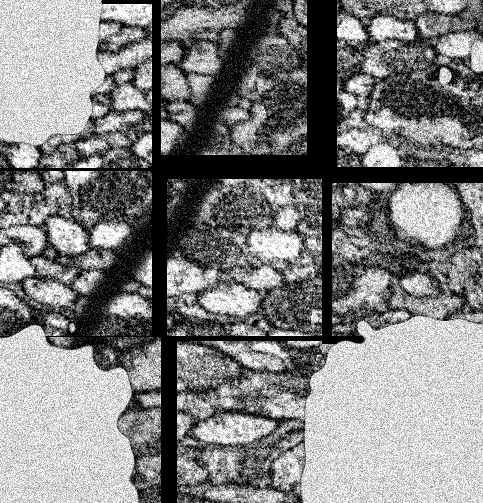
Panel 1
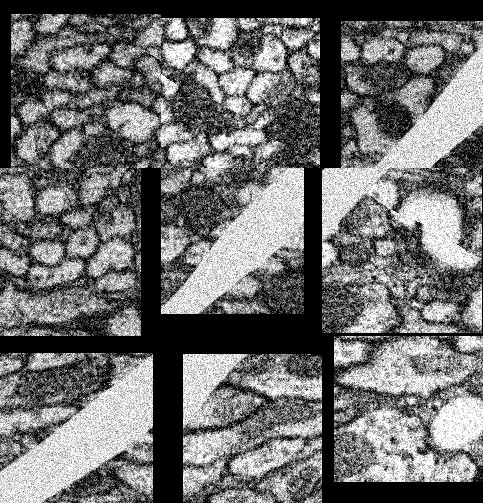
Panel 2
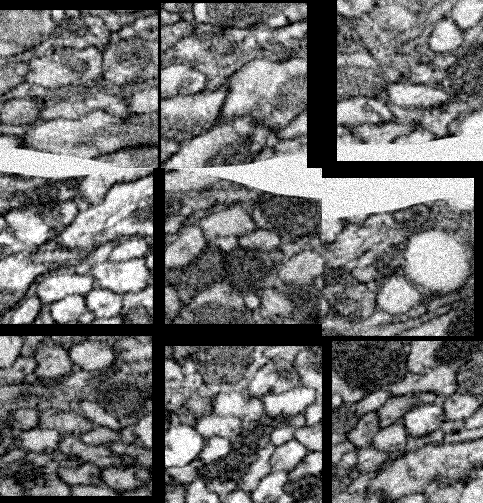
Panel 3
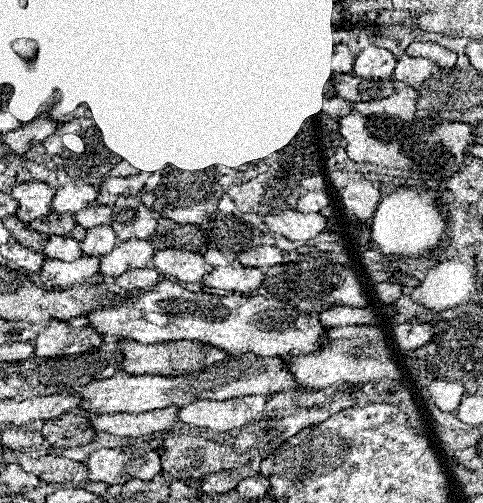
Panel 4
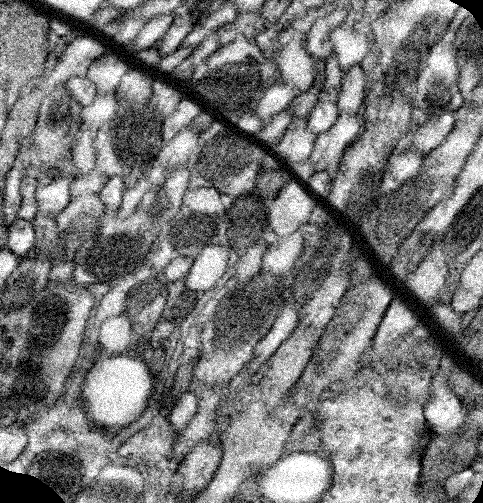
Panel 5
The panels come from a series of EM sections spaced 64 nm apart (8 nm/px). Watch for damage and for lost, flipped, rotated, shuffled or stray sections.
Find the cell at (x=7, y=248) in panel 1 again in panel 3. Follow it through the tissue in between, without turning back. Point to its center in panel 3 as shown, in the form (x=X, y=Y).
(x=1, y=346)

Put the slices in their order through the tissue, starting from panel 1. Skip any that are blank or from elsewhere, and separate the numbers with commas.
1, 5, 2, 4, 3

